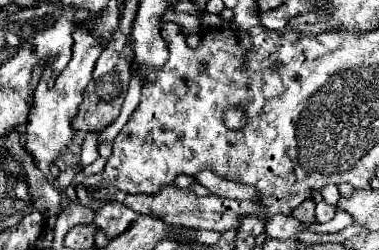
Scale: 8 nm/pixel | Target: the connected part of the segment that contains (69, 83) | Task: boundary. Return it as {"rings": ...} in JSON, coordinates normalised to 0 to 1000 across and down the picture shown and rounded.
{"rings":[[[208,108],[193,124],[193,228],[182,244],[182,260],[145,308],[140,324],[140,356],[124,348],[135,284],[124,276],[119,300],[108,308],[98,356],[92,356],[92,412],[87,412],[87,452],[77,452],[71,500],[66,500],[66,596],[82,612],[92,660],[113,684],[129,684],[129,660],[156,628],[161,604],[177,596],[177,580],[193,564],[198,524],[182,508],[182,476],[193,468],[193,452],[203,452],[203,420],[214,420],[219,388],[219,356],[235,332],[240,284],[251,276],[251,244],[261,236],[261,220],[272,212],[282,164],[272,148],[251,148],[240,116],[230,108]]]}

